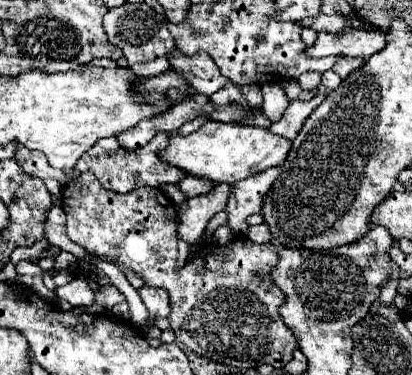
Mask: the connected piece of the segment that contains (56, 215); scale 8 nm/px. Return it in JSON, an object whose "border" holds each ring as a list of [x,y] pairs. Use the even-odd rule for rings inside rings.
{"border":[[[52,207],[50,213],[46,215],[46,227],[44,227],[44,233],[46,233],[46,241],[52,243],[52,245],[58,245],[62,251],[68,251],[72,253],[76,259],[90,259],[94,255],[88,255],[82,251],[80,245],[72,243],[66,233],[64,233],[64,211],[60,207]]]}

